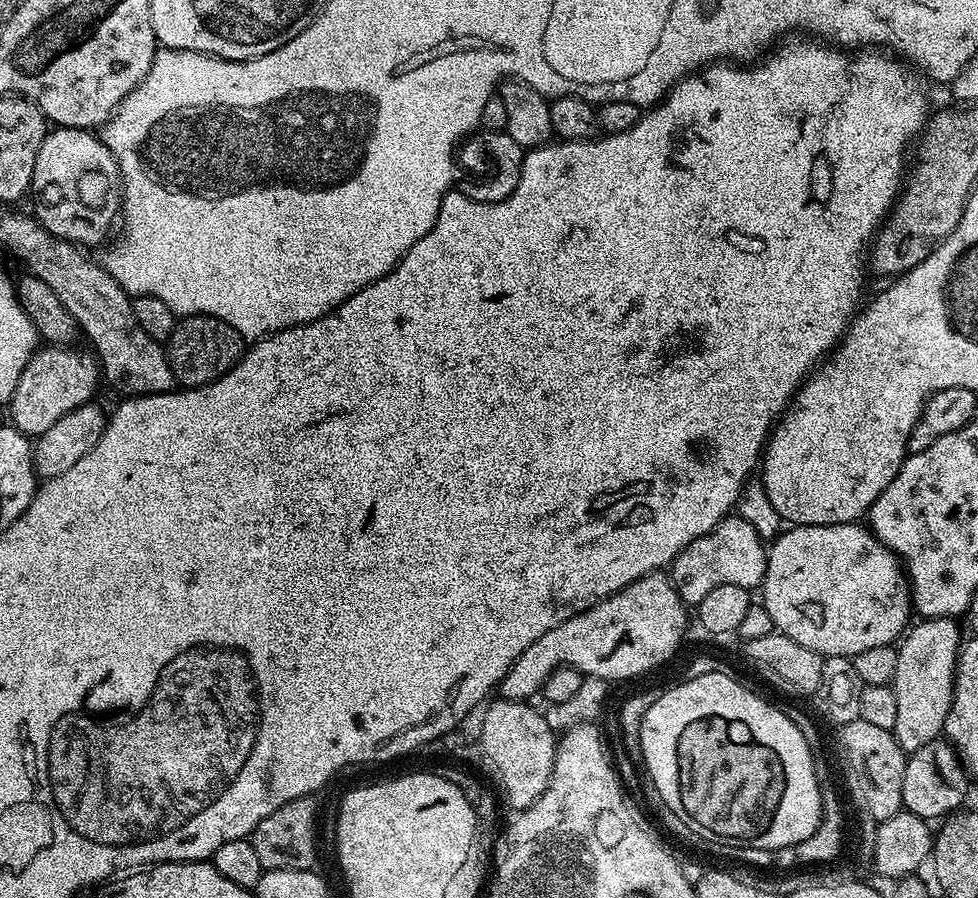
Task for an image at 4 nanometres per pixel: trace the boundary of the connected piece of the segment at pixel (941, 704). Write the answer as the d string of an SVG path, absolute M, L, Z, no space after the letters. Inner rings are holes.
M933 616L913 623L899 641L898 670L894 670L891 688L898 701L898 719L892 733L905 754L922 750L944 731L946 714L950 714L952 691L956 685L956 660L960 656L962 635L955 619Z

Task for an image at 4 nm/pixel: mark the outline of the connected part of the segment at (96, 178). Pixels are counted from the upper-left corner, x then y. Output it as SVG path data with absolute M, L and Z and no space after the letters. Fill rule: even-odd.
M53 127L44 135L34 158L31 200L31 215L50 234L77 246L103 245L113 235L112 223L117 223L122 212L122 181L116 159L95 131Z

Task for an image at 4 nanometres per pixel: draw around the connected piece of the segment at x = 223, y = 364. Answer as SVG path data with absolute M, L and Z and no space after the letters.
M185 316L177 323L176 329L166 341L170 370L177 385L184 388L200 388L204 384L222 378L231 368L236 367L246 351L243 336L226 322L213 316Z

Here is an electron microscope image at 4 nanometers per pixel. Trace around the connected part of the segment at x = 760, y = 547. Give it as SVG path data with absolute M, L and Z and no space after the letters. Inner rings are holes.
M730 514L717 528L710 530L710 534L694 538L694 542L683 548L672 561L670 579L685 605L700 604L714 586L742 586L756 590L763 585L768 561L766 540L764 544L759 530L750 521L736 515Z

